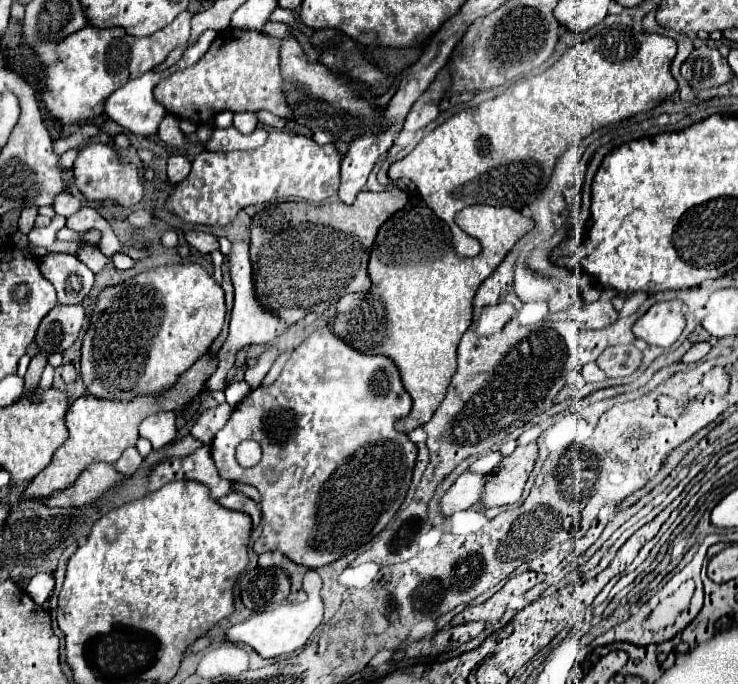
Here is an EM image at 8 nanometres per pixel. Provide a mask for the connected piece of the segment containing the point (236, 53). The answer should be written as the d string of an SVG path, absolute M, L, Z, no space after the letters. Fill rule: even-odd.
M227 28L215 36L205 56L191 68L185 68L181 72L175 72L173 76L161 80L155 86L155 100L161 104L169 114L175 114L177 118L191 120L193 124L205 124L215 114L229 110L229 112L259 112L267 110L275 116L289 118L289 106L285 104L283 96L283 84L281 84L281 70L279 70L279 40L271 38L263 32L253 30L239 30L239 28Z

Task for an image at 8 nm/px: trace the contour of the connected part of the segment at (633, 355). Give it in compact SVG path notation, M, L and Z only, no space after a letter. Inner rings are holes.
M609 346L601 358L597 358L597 366L609 376L609 378L621 378L621 376L631 376L639 364L641 364L643 354L633 346Z

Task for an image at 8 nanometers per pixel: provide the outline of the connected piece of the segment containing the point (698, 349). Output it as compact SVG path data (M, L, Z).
M709 342L693 344L693 346L691 346L691 350L689 350L681 360L683 360L683 362L687 362L687 364L689 364L689 362L697 362L697 360L701 360L709 350L711 350L711 344L709 344Z

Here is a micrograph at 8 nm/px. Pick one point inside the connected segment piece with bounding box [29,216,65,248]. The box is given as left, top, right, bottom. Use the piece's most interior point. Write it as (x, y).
(46, 236)

